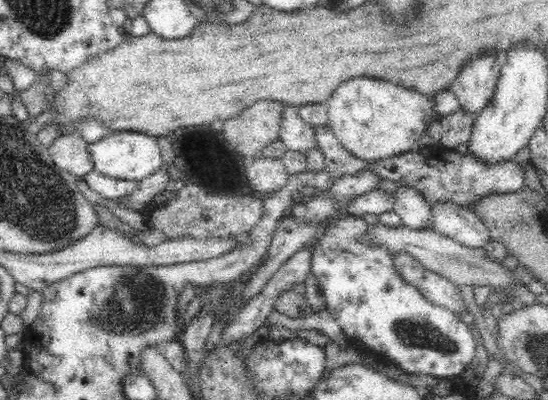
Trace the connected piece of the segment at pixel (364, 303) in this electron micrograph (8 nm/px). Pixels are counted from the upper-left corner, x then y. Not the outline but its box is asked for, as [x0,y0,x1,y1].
[310,216,477,383]

